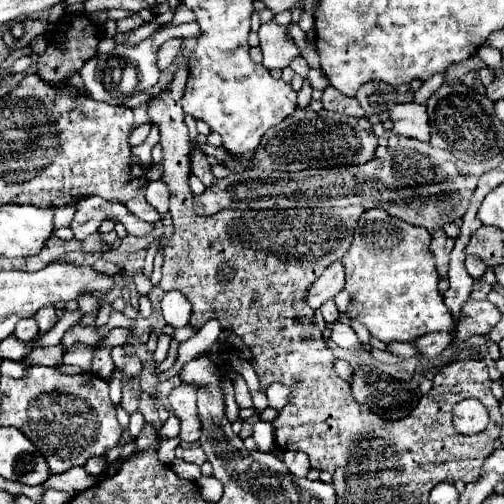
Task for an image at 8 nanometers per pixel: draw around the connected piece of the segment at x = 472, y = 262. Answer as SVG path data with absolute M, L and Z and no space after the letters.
M466 256L466 270L468 270L468 274L472 278L480 278L484 274L484 270L486 270L486 264L476 256Z

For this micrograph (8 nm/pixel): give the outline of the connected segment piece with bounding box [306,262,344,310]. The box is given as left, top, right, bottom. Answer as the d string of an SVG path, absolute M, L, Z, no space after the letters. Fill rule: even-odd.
M334 262L308 288L308 296L306 296L308 306L314 308L314 310L320 308L326 300L334 298L336 292L340 292L342 286L344 286L344 264L342 262Z

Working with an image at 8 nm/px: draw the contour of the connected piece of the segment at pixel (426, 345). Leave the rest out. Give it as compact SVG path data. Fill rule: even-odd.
M436 332L436 334L428 334L428 336L420 336L418 340L414 340L412 344L416 346L418 354L424 358L436 358L440 356L440 352L452 342L454 332Z

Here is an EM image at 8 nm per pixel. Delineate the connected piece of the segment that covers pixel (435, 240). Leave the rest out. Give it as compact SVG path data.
M436 230L432 234L430 250L436 256L436 268L438 268L438 274L440 276L446 276L446 272L448 272L448 254L452 250L452 244L454 244L454 238L446 236L442 230Z

